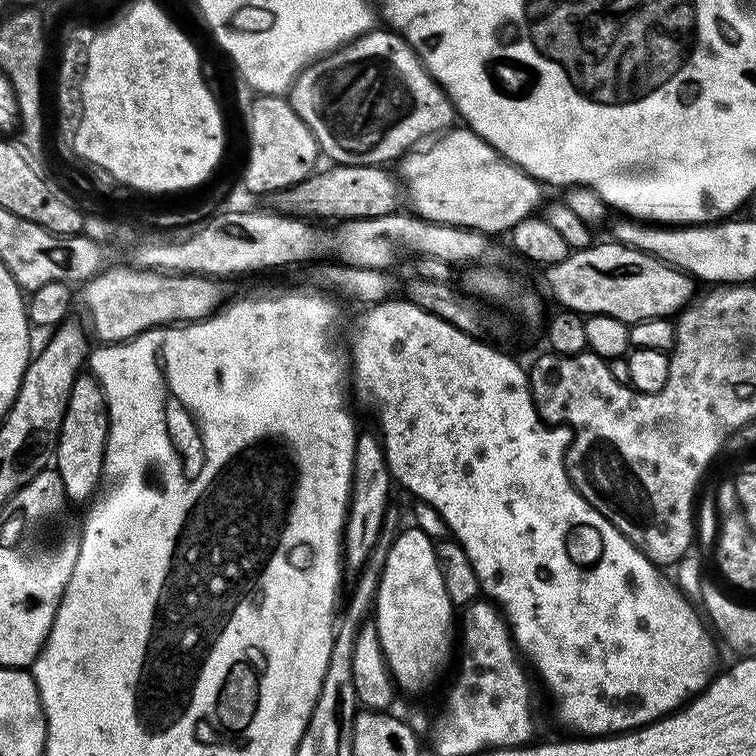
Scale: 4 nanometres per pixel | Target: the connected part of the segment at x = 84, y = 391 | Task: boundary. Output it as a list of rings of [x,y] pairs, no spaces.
[[[81,374],[77,376],[70,390],[70,402],[66,402],[66,414],[62,418],[62,430],[56,443],[54,470],[62,478],[62,486],[66,490],[69,501],[73,505],[87,505],[97,495],[104,479],[104,455],[108,445],[108,403],[104,391],[95,375]]]

